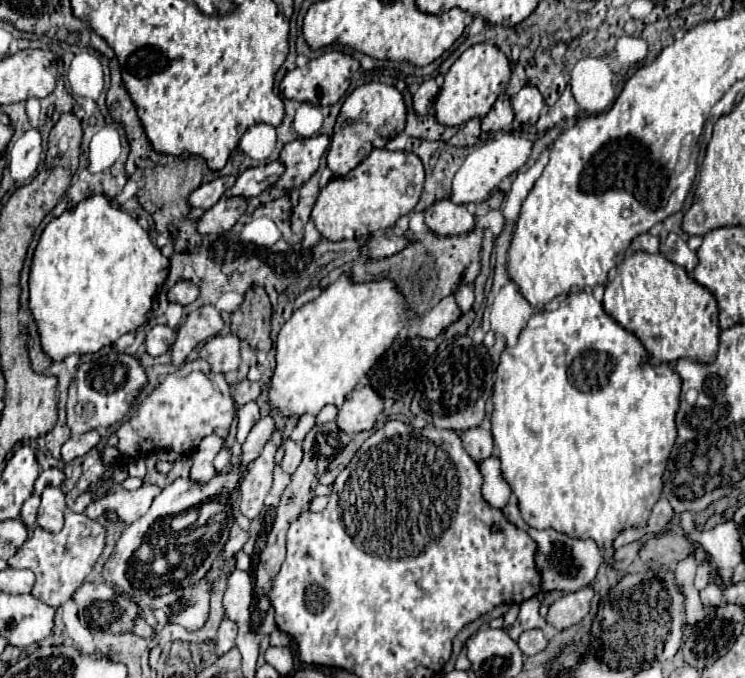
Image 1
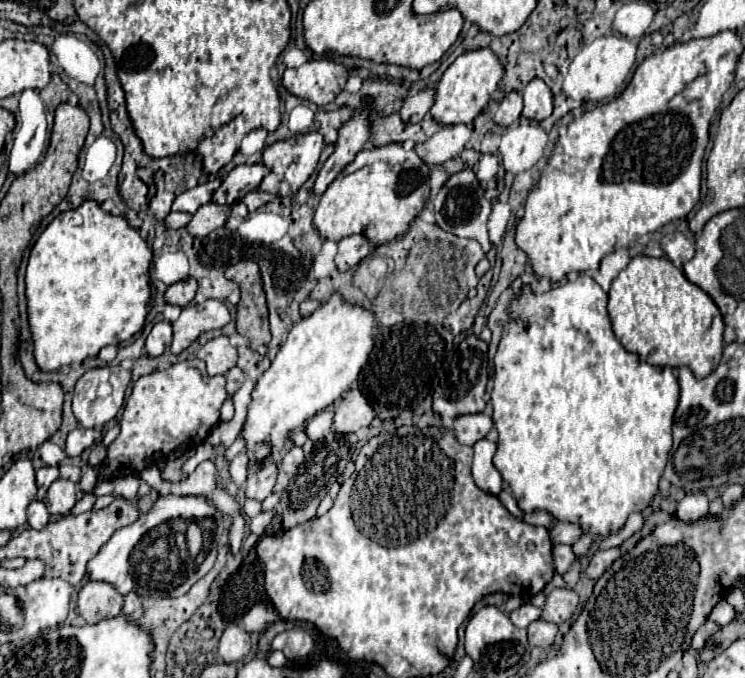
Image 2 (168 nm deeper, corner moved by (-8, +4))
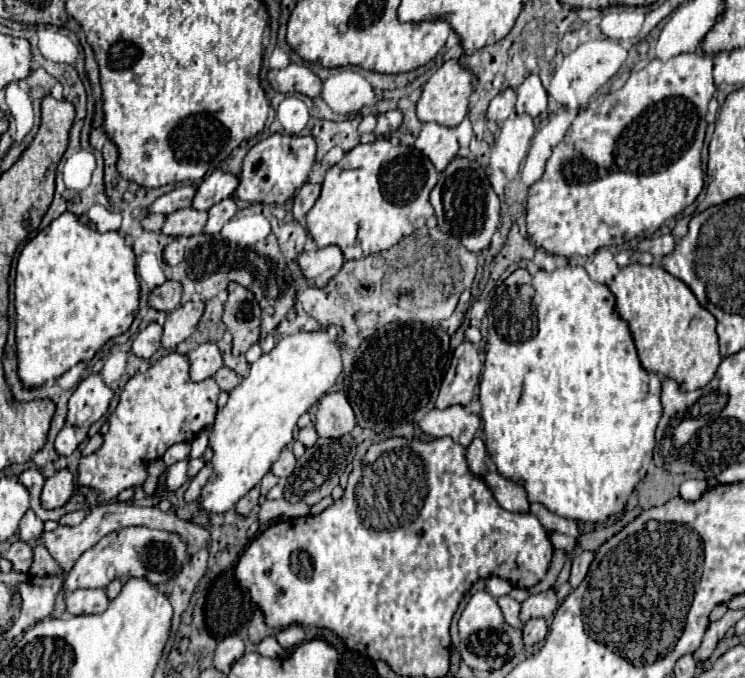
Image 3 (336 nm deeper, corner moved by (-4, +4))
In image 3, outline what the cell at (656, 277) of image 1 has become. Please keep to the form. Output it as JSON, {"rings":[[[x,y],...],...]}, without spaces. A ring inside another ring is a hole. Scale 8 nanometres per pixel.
{"rings":[[[632,263],[632,265],[620,269],[620,273],[610,283],[610,291],[616,297],[616,313],[622,319],[626,319],[630,325],[634,345],[638,349],[638,357],[642,361],[642,367],[648,373],[672,377],[686,391],[694,391],[694,389],[700,389],[710,383],[710,379],[714,377],[714,373],[722,361],[720,351],[718,351],[718,337],[716,337],[716,317],[698,303],[698,299],[694,297],[694,293],[690,291],[690,287],[686,283],[682,283],[680,279],[670,275],[664,267]]]}

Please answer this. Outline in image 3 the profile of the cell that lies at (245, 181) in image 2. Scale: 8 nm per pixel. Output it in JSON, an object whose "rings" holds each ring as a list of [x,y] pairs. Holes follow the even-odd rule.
{"rings":[[[216,169],[198,185],[192,207],[200,211],[208,211],[214,203],[220,203],[222,199],[230,197],[238,189],[238,185],[240,185],[240,179],[234,173],[226,169]]]}

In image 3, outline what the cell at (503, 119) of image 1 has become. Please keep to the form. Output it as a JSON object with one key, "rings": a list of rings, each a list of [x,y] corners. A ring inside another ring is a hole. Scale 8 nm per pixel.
{"rings":[[[504,89],[500,95],[496,95],[490,101],[490,107],[488,107],[486,115],[488,115],[488,119],[502,125],[514,113],[514,105],[516,105],[516,91],[514,89]]]}

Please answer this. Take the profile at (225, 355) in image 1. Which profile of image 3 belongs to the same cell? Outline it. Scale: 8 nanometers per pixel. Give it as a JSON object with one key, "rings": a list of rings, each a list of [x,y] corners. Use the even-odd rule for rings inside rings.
{"rings":[[[202,343],[192,353],[188,353],[188,359],[190,359],[190,377],[194,381],[214,377],[214,373],[224,365],[222,353],[216,343]]]}

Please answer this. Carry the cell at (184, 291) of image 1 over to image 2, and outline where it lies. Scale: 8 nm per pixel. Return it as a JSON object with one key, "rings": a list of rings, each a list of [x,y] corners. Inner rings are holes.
{"rings":[[[188,277],[188,279],[184,279],[184,281],[178,281],[178,283],[170,285],[170,287],[166,289],[166,293],[164,293],[164,299],[166,299],[166,303],[170,303],[170,305],[186,307],[186,305],[194,299],[196,289],[198,289],[196,279]]]}

